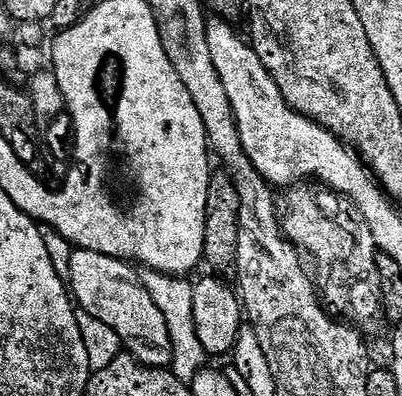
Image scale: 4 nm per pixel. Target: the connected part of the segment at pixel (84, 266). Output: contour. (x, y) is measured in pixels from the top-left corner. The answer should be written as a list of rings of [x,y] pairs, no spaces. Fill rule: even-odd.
[[[75,248],[73,252],[68,289],[77,308],[85,316],[94,317],[114,331],[122,340],[125,352],[135,361],[147,369],[165,370],[171,364],[174,351],[168,335],[168,323],[145,285],[136,280],[136,273],[134,277],[135,270],[121,259],[89,253],[87,249]]]

